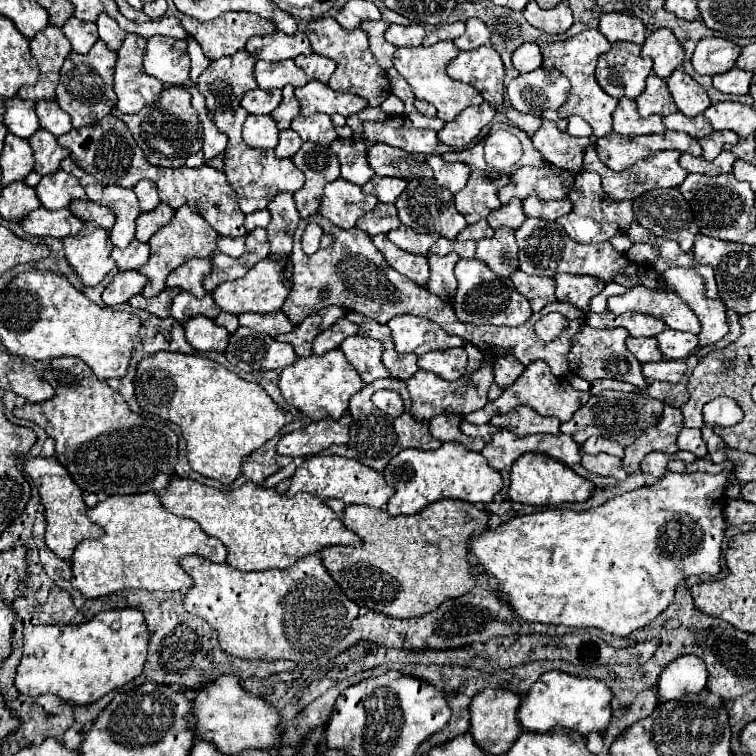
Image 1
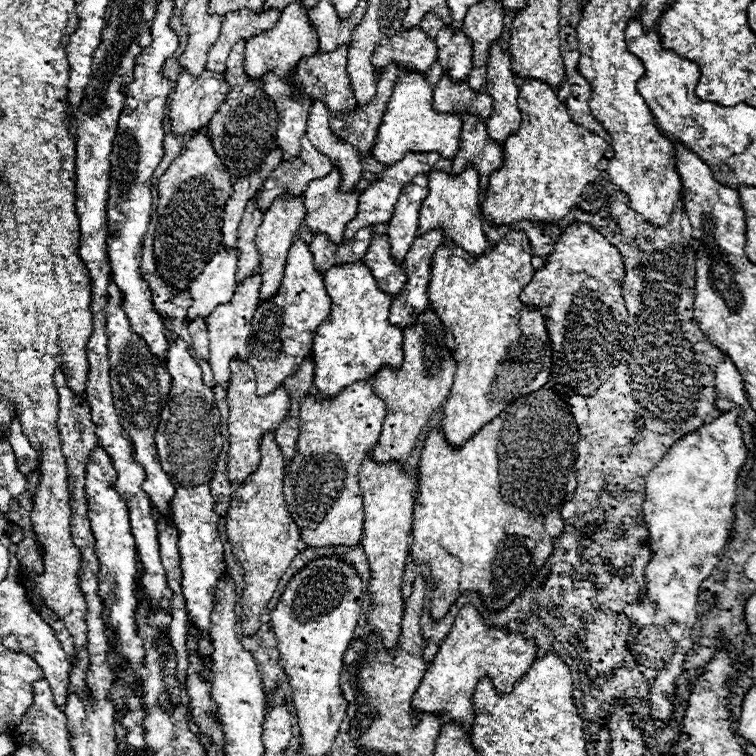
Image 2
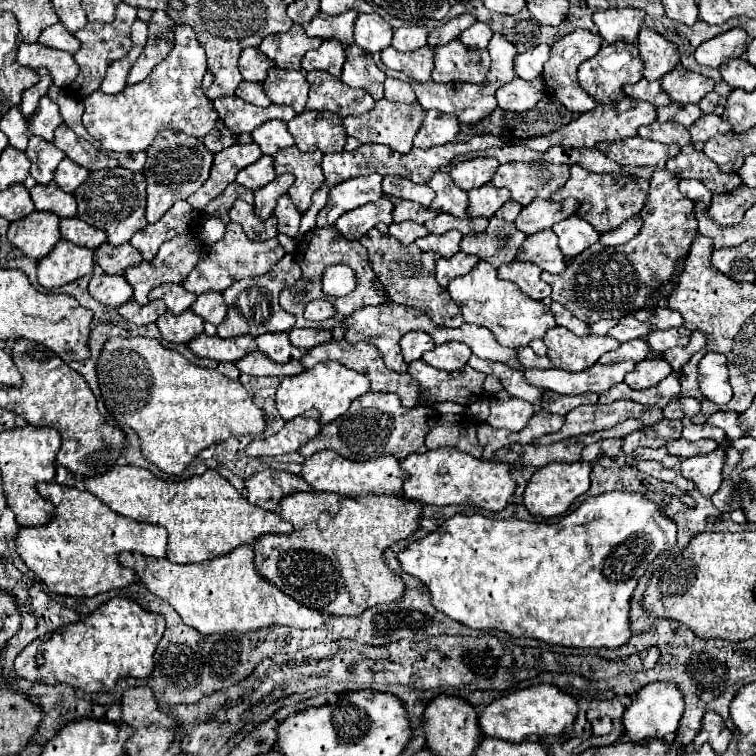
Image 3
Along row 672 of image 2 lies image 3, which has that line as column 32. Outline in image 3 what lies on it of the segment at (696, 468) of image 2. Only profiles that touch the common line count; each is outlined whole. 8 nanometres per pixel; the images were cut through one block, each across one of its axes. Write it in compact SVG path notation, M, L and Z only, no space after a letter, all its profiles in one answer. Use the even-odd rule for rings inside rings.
M110 598L86 620L66 624L58 632L48 632L30 642L14 660L18 678L42 680L48 684L66 682L84 692L100 692L116 686L120 678L148 678L154 670L154 650L164 634L162 614L148 612L128 598Z

